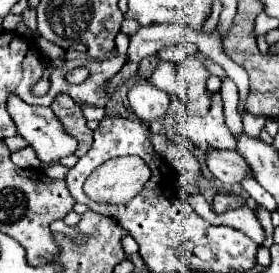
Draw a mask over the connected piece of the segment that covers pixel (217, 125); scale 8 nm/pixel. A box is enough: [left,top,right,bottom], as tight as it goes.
[192,93,236,149]

